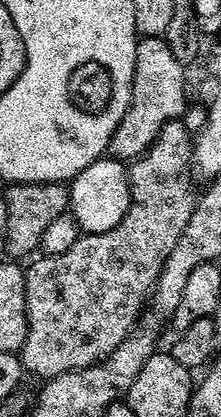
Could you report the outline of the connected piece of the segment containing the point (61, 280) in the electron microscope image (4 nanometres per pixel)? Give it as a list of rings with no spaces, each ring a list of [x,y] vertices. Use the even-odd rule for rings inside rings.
[[[169,119],[164,125],[164,129],[160,129],[154,144],[129,164],[128,174],[130,176],[130,208],[128,213],[124,213],[124,217],[120,221],[120,225],[116,225],[116,229],[108,229],[108,233],[96,233],[95,235],[79,234],[78,240],[68,249],[64,249],[64,253],[42,255],[33,260],[35,263],[31,267],[25,268],[26,336],[24,337],[20,358],[23,368],[29,374],[31,371],[32,374],[39,375],[39,380],[55,379],[60,373],[68,373],[76,369],[96,365],[100,360],[109,357],[134,330],[136,320],[143,314],[144,308],[147,306],[150,292],[154,290],[154,283],[158,280],[158,274],[168,257],[168,253],[172,253],[176,241],[180,241],[180,233],[184,233],[184,225],[188,225],[188,217],[192,217],[194,212],[196,190],[194,191],[193,185],[190,184],[190,175],[192,176],[192,135],[191,132],[187,131],[185,122],[182,119]]]

